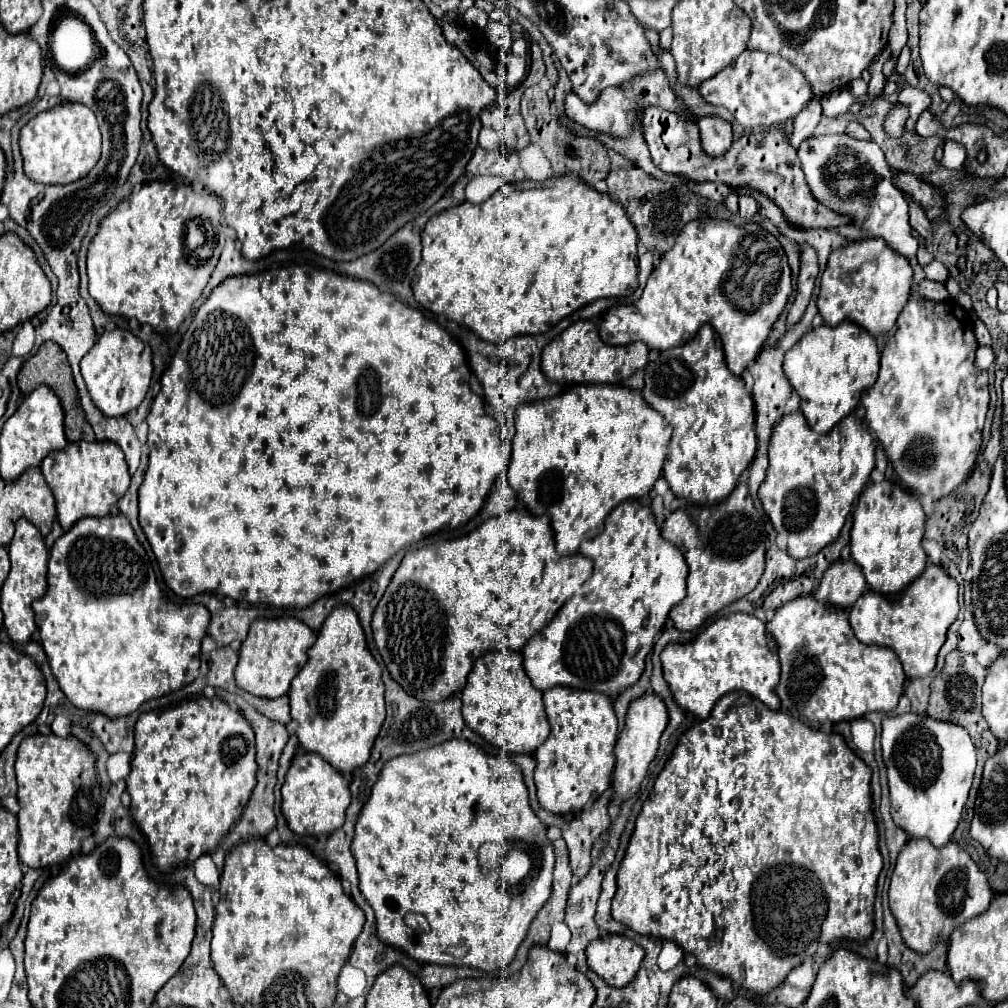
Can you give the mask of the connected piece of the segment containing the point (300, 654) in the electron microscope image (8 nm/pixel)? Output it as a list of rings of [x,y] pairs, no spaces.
[[[274,618],[274,620],[254,620],[248,638],[240,646],[240,660],[236,666],[236,684],[260,698],[280,698],[290,690],[292,678],[308,660],[308,648],[316,642],[316,632],[312,632],[304,622],[296,618]]]

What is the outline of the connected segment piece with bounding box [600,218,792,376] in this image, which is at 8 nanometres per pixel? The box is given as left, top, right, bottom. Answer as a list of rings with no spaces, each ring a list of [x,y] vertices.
[[[710,218],[706,222],[692,220],[688,222],[688,226],[684,226],[680,236],[676,238],[674,248],[666,252],[660,264],[652,270],[642,298],[632,306],[610,308],[604,314],[600,322],[600,338],[604,344],[610,346],[644,342],[648,348],[668,350],[672,346],[682,346],[684,342],[690,342],[690,338],[694,338],[694,332],[700,330],[700,326],[710,324],[722,338],[728,370],[740,376],[742,370],[760,354],[772,330],[772,324],[778,320],[782,308],[786,306],[788,296],[792,292],[790,282],[792,280],[790,280],[790,266],[786,260],[786,252],[782,250],[780,242],[762,226],[758,224],[732,226],[730,222],[718,222]]]

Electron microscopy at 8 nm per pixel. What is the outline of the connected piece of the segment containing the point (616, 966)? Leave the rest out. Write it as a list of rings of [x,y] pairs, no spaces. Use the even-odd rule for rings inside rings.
[[[610,934],[590,942],[586,956],[590,970],[594,970],[608,986],[622,988],[638,974],[644,950],[626,936]]]

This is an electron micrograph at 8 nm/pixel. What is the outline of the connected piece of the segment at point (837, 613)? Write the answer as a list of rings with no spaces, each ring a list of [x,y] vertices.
[[[814,596],[790,600],[776,610],[774,618],[766,624],[766,632],[778,644],[782,678],[776,694],[780,696],[784,710],[798,712],[810,722],[842,722],[862,718],[868,712],[890,712],[896,708],[906,680],[900,660],[890,648],[860,644],[850,628],[846,610],[840,606],[818,602]]]

